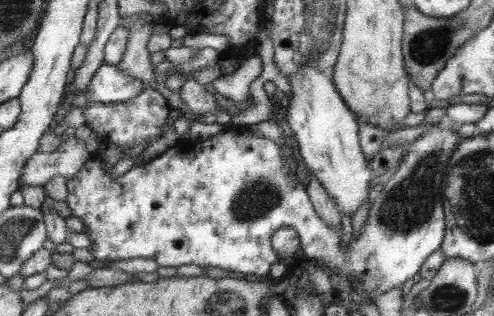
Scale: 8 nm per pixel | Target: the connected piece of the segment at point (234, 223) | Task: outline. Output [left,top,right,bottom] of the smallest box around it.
[66,123,461,299]

